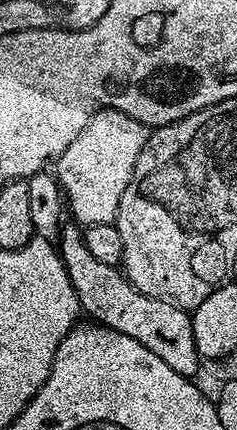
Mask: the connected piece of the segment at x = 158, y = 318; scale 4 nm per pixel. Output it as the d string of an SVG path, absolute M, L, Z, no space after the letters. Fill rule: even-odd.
M63 222L56 248L72 281L72 289L76 289L79 308L85 314L87 311L90 314L87 316L93 322L101 323L108 329L116 329L116 333L132 335L136 341L140 341L140 345L152 349L160 361L176 369L176 373L187 377L197 376L200 356L196 349L196 337L192 333L189 310L140 293L140 289L132 286L118 267L104 265L104 261L92 257L86 244L85 230L77 222Z

